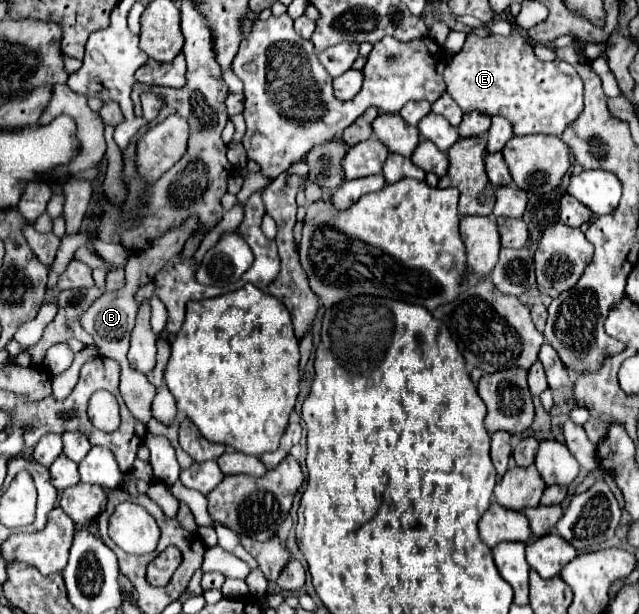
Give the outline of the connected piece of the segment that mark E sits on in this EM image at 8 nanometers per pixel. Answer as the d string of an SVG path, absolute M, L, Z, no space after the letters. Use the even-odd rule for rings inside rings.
M514 27L508 37L488 35L486 39L468 33L466 41L462 51L444 69L446 93L464 113L478 111L490 117L506 117L512 123L514 135L546 133L558 137L582 113L584 91L576 69L562 59L540 61L534 55L528 33L520 27Z

